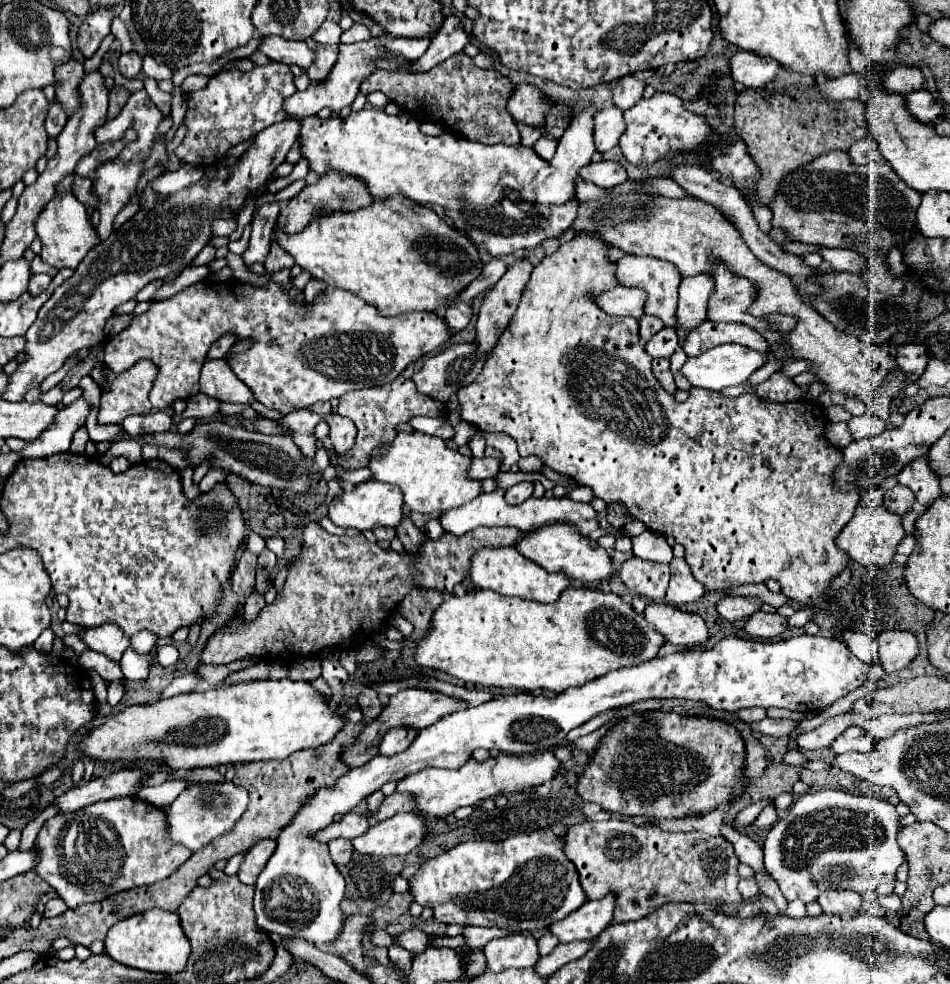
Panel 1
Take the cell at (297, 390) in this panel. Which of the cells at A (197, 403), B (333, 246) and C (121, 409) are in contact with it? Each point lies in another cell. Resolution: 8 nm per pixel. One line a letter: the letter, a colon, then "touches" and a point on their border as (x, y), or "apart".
A: touches (193, 395)
B: touches (377, 308)
C: touches (153, 378)

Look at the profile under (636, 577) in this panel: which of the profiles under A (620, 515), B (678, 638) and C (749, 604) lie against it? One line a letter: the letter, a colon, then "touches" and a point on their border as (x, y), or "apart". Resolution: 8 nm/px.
A: apart
B: touches (655, 601)
C: apart

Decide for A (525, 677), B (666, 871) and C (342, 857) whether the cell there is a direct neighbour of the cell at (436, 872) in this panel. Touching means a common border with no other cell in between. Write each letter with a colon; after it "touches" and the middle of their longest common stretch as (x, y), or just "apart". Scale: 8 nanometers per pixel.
A: apart
B: touches (575, 867)
C: apart

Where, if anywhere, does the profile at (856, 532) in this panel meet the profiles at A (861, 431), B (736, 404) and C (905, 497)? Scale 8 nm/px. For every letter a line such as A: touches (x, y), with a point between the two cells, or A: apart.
A: apart
B: touches (841, 530)
C: touches (891, 511)

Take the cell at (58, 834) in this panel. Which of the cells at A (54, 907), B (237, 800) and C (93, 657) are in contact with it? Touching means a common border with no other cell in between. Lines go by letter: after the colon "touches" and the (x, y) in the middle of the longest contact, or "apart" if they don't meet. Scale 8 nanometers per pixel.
A: touches (63, 901)
B: touches (169, 834)
C: apart

